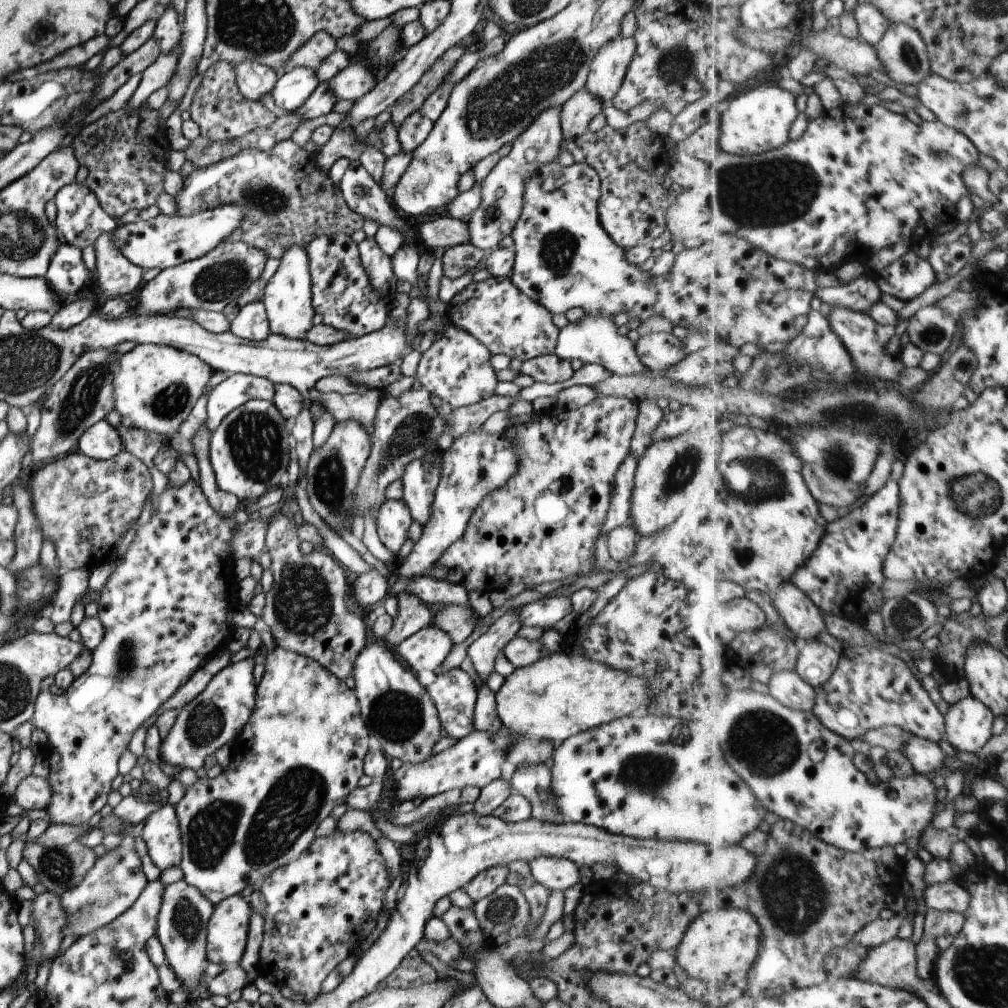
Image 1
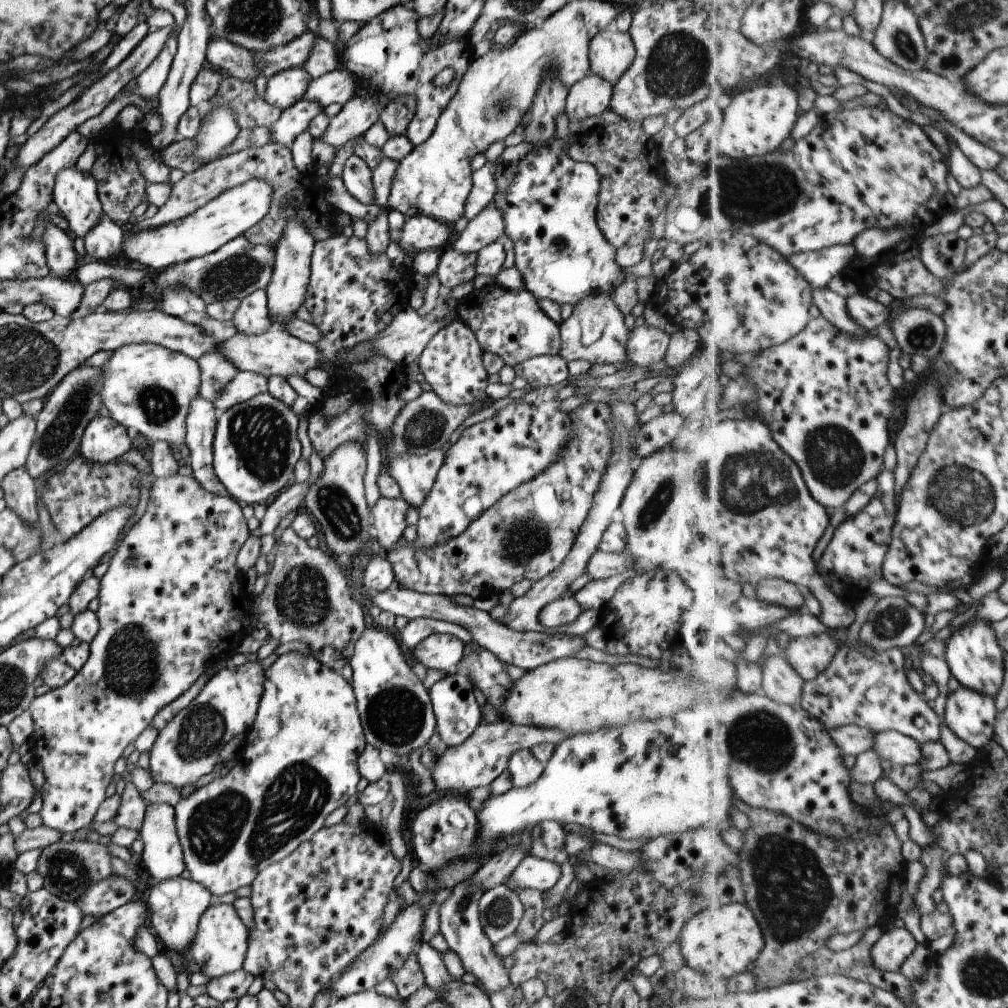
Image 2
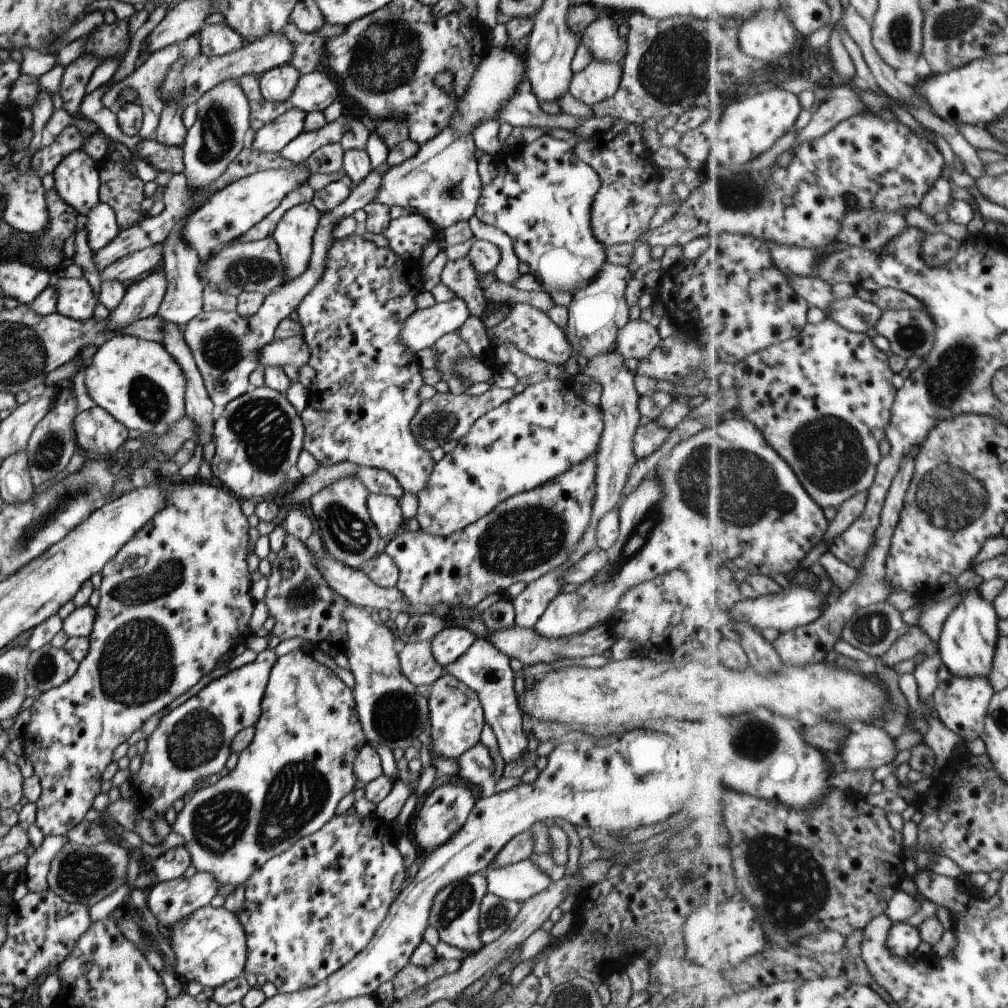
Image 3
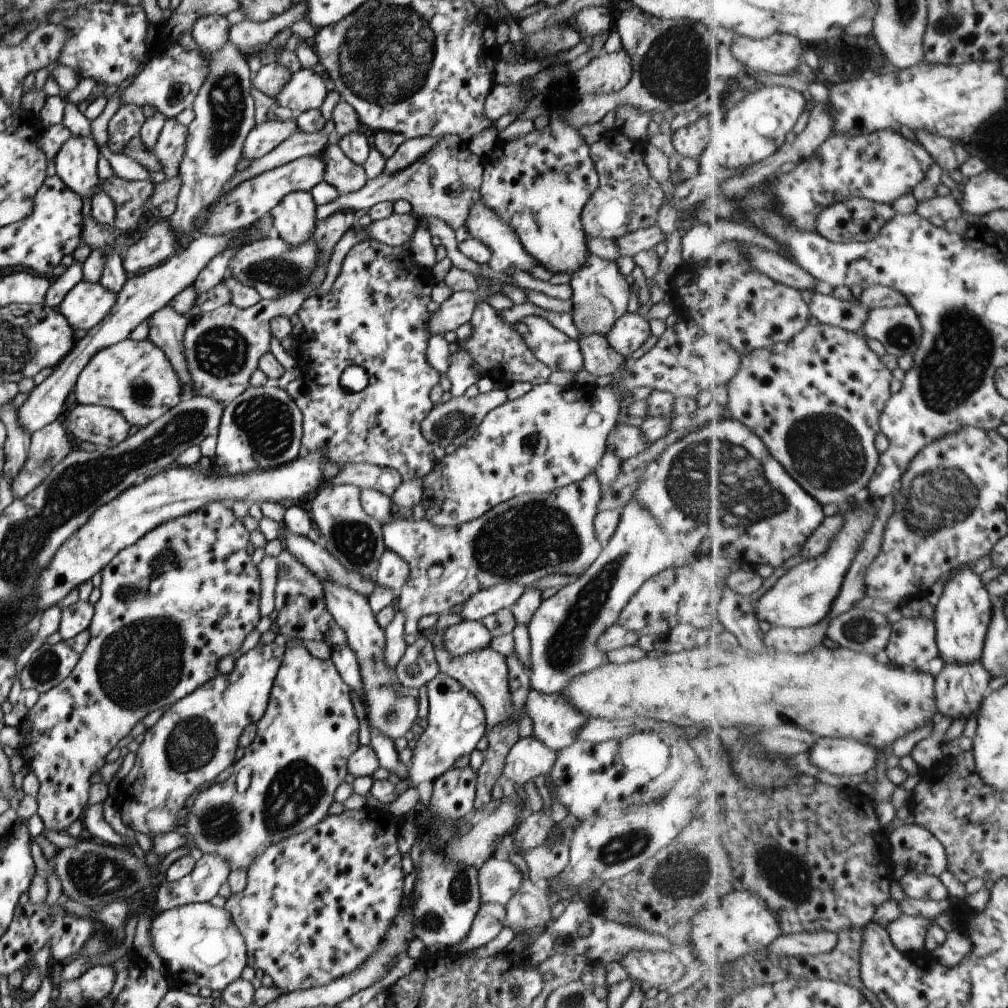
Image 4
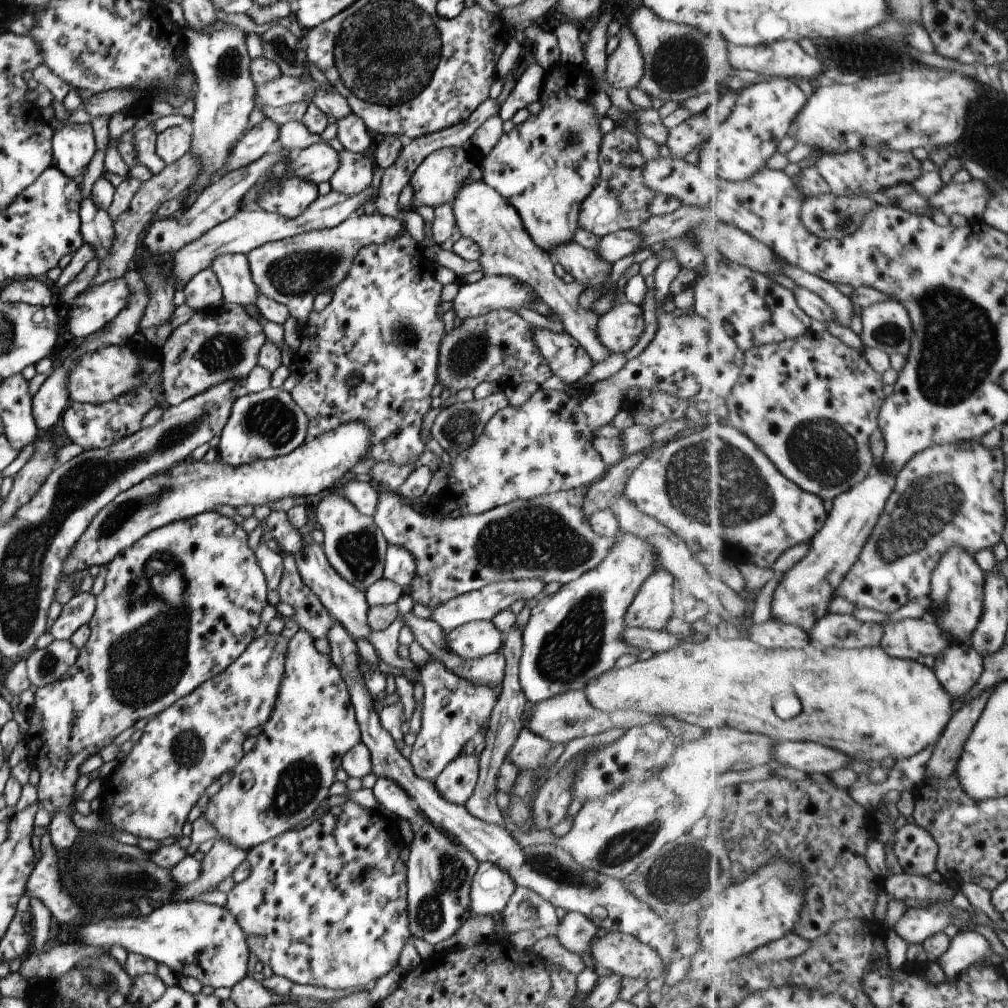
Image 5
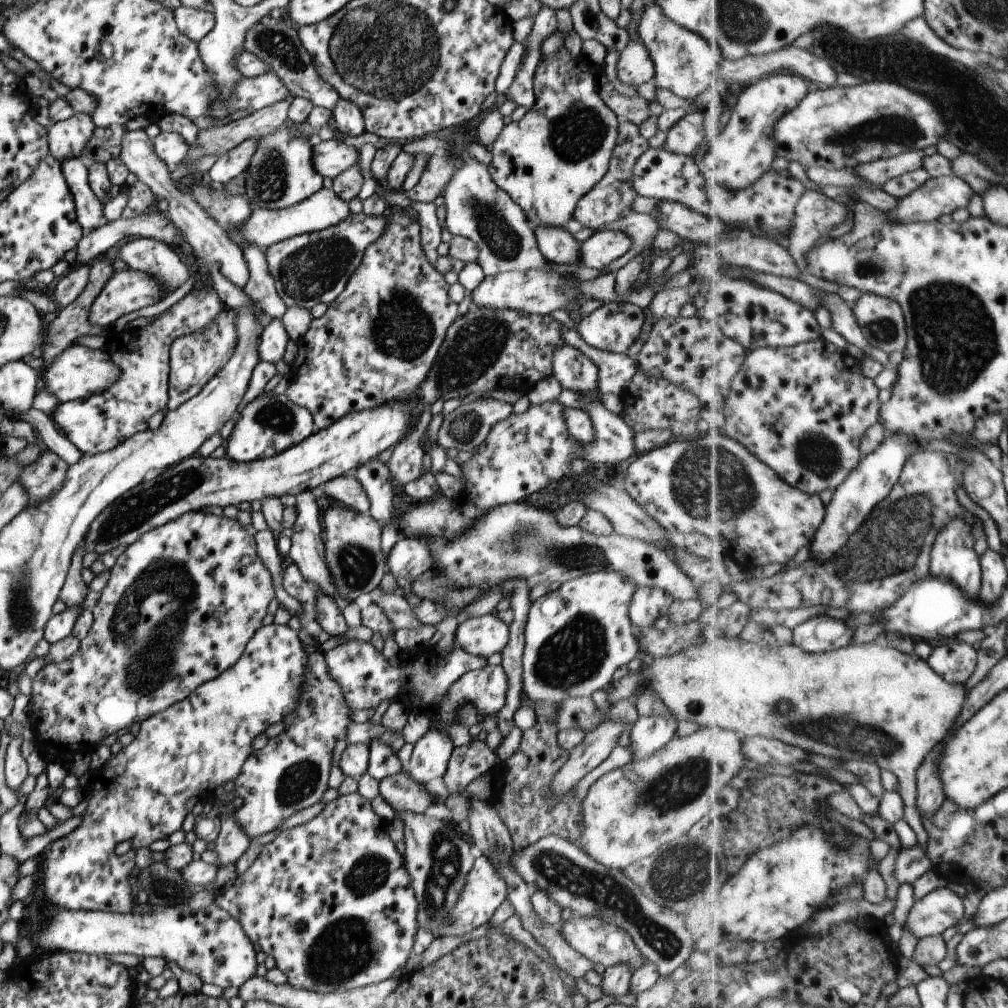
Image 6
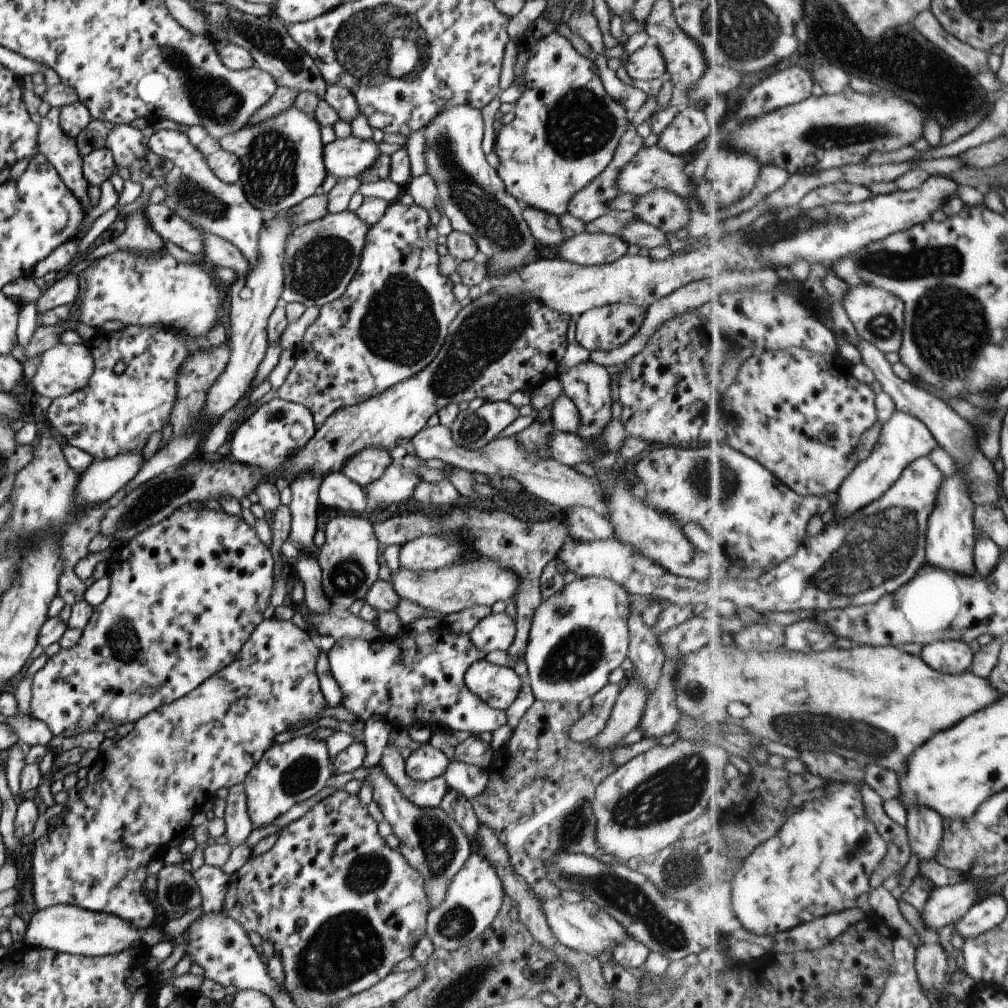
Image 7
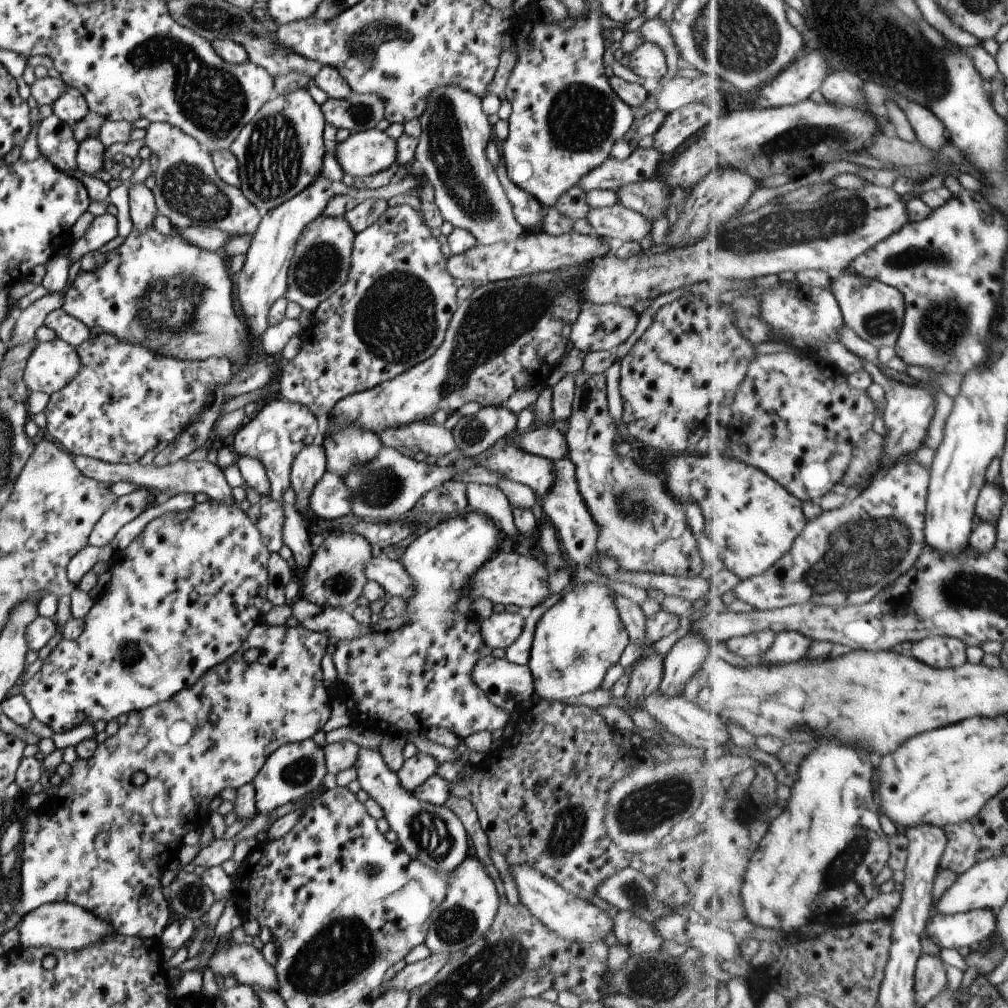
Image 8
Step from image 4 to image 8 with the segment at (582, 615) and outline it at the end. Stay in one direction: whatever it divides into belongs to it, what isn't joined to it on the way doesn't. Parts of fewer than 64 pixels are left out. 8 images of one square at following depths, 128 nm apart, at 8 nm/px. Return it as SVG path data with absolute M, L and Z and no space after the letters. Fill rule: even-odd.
M602 583L573 584L536 624L528 661L534 682L534 694L544 700L562 702L566 698L578 698L587 693L594 693L600 688L606 672L618 663L624 648L630 643L626 627L623 626L618 608L614 604L614 592ZM553 671L560 675L552 675Z

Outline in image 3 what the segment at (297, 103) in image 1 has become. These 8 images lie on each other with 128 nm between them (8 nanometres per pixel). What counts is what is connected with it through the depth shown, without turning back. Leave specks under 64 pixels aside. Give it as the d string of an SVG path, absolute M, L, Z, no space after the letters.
M292 64L263 72L259 80L262 96L267 101L286 102L298 84L301 73Z

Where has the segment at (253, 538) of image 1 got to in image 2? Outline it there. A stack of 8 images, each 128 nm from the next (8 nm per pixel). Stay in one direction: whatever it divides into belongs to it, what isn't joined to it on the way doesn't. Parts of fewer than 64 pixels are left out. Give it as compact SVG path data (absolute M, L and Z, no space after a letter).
M316 450L312 451L308 462L311 470L310 478L304 484L293 482L271 499L267 503L266 512L260 520L259 528L252 531L252 535L261 538L264 534L274 534L276 527L282 522L282 518L286 518L292 512L297 512L308 494L308 488L322 476L322 470L324 470L323 459L318 456Z

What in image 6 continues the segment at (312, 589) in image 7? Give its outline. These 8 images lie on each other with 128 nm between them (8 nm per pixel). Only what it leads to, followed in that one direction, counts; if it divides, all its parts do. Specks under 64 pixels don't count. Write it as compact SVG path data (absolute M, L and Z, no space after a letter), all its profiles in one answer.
M318 591L316 594L316 616L314 619L329 634L330 638L339 637L340 640L344 640L348 626L342 616L342 607L334 598L326 596L324 592Z

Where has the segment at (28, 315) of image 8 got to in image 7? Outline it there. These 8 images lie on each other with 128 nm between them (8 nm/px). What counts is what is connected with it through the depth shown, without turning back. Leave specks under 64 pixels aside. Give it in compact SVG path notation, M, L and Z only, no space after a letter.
M68 273L64 278L51 282L37 300L37 316L43 318L49 309L67 304L73 305L78 296L80 284L78 284L78 274Z

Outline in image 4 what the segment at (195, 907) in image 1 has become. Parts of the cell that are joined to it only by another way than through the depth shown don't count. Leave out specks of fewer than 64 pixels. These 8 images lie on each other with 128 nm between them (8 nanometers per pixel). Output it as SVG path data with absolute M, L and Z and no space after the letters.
M202 855L190 874L177 881L162 882L157 890L157 907L160 912L166 912L187 904L211 901L228 880L230 871L230 864L222 856Z

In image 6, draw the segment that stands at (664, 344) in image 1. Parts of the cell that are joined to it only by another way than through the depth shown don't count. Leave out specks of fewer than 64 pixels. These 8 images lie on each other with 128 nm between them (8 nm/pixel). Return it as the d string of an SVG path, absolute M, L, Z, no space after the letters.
M624 299L623 302L608 302L594 310L588 316L582 317L576 330L580 338L590 346L611 353L626 353L636 342L644 324L644 309L636 302Z

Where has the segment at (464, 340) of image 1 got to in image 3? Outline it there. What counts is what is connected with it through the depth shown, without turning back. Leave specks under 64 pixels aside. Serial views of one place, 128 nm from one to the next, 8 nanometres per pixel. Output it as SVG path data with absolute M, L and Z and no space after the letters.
M460 328L458 330L454 330L454 332L450 332L442 338L438 338L436 342L434 342L432 348L438 352L438 364L436 364L436 369L442 375L441 380L445 381L448 385L450 394L456 394L456 396L460 396L460 394L466 394L468 388L472 386L472 384L468 384L468 382L464 382L464 380L460 380L456 374L454 374L454 364L458 362L458 358L462 358L462 356L472 356L472 352L466 342L460 337Z

